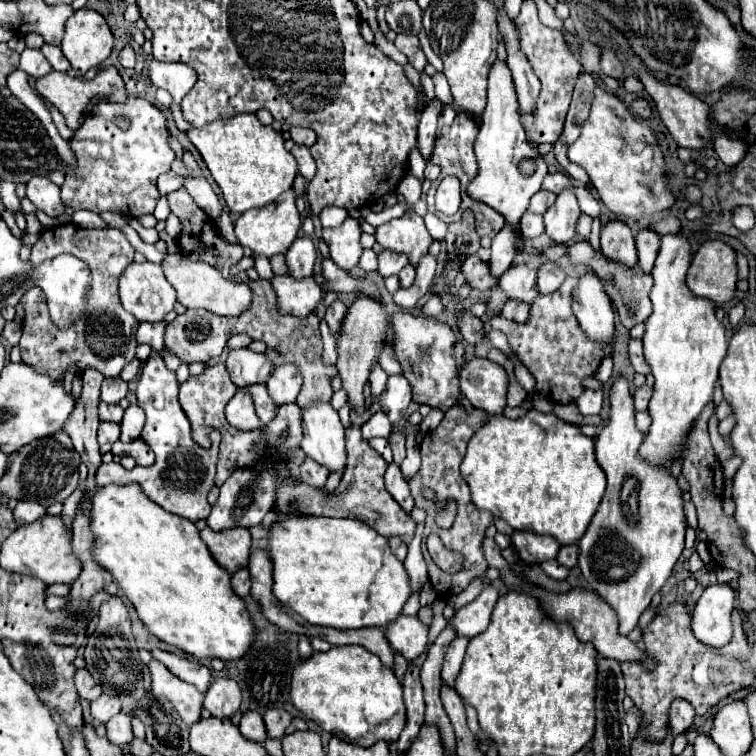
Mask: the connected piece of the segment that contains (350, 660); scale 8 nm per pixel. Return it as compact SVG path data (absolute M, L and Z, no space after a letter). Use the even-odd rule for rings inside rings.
M332 646L328 652L314 652L310 660L302 662L294 670L290 698L294 708L304 712L304 716L314 720L322 730L360 746L374 746L380 740L396 742L406 726L406 708L400 680L396 678L394 670L382 664L378 656L368 654L368 650L362 646Z

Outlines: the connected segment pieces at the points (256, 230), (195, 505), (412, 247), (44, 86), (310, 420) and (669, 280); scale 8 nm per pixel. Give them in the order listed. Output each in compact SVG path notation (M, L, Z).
M290 188L288 192L284 192L276 202L260 208L260 210L248 210L244 212L238 220L236 220L236 236L238 236L238 244L248 248L250 252L256 254L264 254L268 258L276 256L276 254L284 254L288 250L288 246L296 240L298 230L300 230L300 214L296 210L296 192L294 188Z
M150 354L136 388L136 398L138 406L146 412L146 424L140 438L156 454L156 462L152 466L135 466L131 470L126 470L120 463L102 463L96 472L96 482L98 486L138 484L142 492L164 510L196 522L200 518L208 518L210 514L206 496L214 486L218 458L216 448L206 450L192 442L188 418L184 418L184 410L178 402L178 386L180 384L176 380L176 372L166 368L160 354Z
M416 212L378 226L374 236L376 242L380 242L384 248L408 254L412 266L416 266L420 256L432 244L432 236L424 226L424 218L420 218Z
M106 68L102 72L98 72L92 80L86 80L86 78L76 78L76 76L70 76L68 72L50 72L42 78L36 80L36 92L48 100L52 106L56 106L60 110L60 114L64 116L66 120L66 126L70 130L78 130L82 120L84 120L84 112L88 108L88 104L92 100L100 100L100 98L110 98L110 102L124 102L126 98L126 90L124 90L124 82L120 78L120 74L116 72L116 68Z
M314 402L302 408L302 442L306 456L330 470L346 466L344 426L328 402Z
M676 232L666 234L660 240L660 252L652 268L654 286L650 290L654 312L646 320L646 334L642 338L644 356L652 368L656 384L648 408L652 426L640 446L640 456L666 468L672 458L682 456L692 422L702 408L712 402L718 368L724 360L728 340L724 324L716 318L716 304L708 298L694 296L686 286L686 272L692 260L688 236L684 232Z

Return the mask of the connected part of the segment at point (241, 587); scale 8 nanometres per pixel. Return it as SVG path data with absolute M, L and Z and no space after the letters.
M248 568L238 570L232 574L232 586L236 588L236 592L240 592L240 596L248 596L250 588L252 588L252 580L250 580L250 572Z

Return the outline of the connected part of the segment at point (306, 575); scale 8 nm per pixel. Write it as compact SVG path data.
M322 516L284 518L272 526L268 552L274 562L274 596L282 602L282 606L294 610L310 624L340 630L368 626L384 628L400 616L406 600L410 598L410 578L404 564L392 554L388 538L360 520Z

